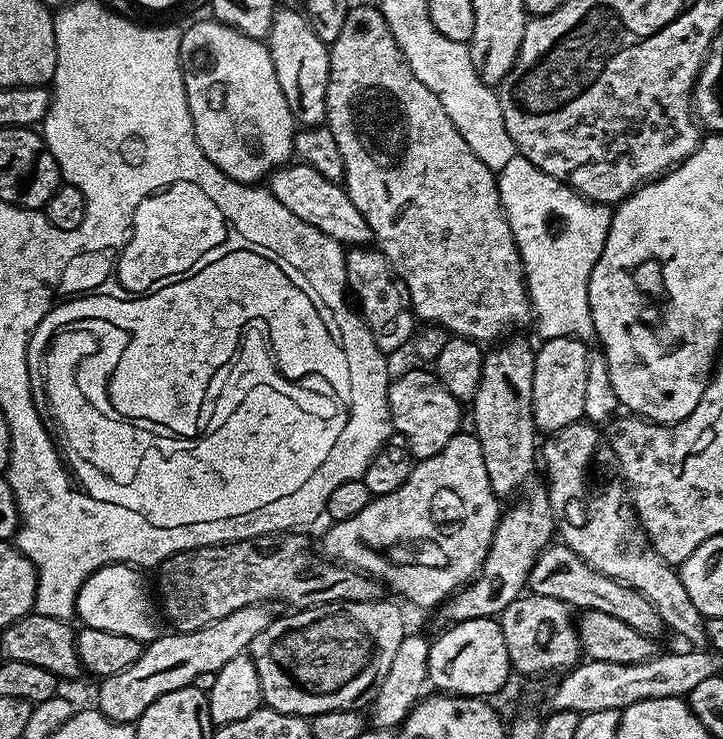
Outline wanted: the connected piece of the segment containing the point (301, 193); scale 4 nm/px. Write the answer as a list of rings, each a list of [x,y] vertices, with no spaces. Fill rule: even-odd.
[[[293,163],[285,167],[281,174],[273,175],[270,182],[273,182],[270,191],[274,198],[278,198],[278,202],[282,202],[286,210],[290,210],[290,214],[298,214],[302,222],[310,222],[310,226],[322,230],[322,234],[334,238],[340,245],[364,246],[372,240],[372,231],[366,218],[362,218],[362,210],[358,210],[358,206],[350,202],[347,191],[337,181],[327,180],[322,173],[308,164]]]

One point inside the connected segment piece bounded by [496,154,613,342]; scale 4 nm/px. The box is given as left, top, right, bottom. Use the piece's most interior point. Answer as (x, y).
(557, 265)

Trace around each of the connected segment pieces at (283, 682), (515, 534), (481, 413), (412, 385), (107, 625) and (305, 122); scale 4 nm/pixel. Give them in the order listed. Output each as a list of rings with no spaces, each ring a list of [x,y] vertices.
[[[387,598],[379,600],[335,600],[329,604],[315,604],[313,608],[289,611],[289,616],[277,615],[266,630],[254,638],[250,655],[254,670],[258,670],[260,698],[267,707],[282,714],[311,718],[329,712],[359,705],[364,695],[379,685],[390,670],[398,646],[406,634],[404,616],[396,604]]]
[[[547,487],[531,488],[519,497],[521,500],[513,508],[503,509],[500,520],[496,523],[492,545],[488,547],[480,571],[463,588],[453,592],[439,605],[441,625],[451,626],[479,616],[496,618],[506,610],[506,606],[510,606],[510,602],[520,599],[538,554],[553,543],[552,531],[555,533],[558,528],[558,521],[552,515]]]
[[[507,340],[484,352],[482,378],[470,402],[471,427],[482,446],[486,474],[490,474],[490,486],[497,498],[505,498],[511,492],[519,493],[529,483],[532,467],[538,464],[538,429],[532,413],[536,354],[533,345],[524,340]]]
[[[423,367],[412,368],[409,372],[404,372],[400,377],[393,379],[388,386],[388,414],[392,417],[392,426],[395,431],[404,435],[406,442],[410,442],[410,450],[416,460],[425,460],[434,454],[438,454],[438,450],[442,450],[442,446],[446,446],[446,442],[450,442],[450,438],[454,438],[457,432],[461,431],[460,424],[460,408],[461,401],[454,398],[454,394],[450,394],[450,390],[446,390],[446,386],[442,386],[442,382],[437,378],[435,371],[428,370],[423,372]]]
[[[106,564],[97,572],[88,575],[88,580],[76,594],[76,616],[81,625],[94,630],[106,630],[110,634],[126,634],[126,638],[134,638],[141,642],[157,640],[162,634],[161,617],[158,615],[158,604],[148,597],[148,584],[139,576],[141,573],[130,564]]]
[[[286,8],[282,12],[277,11],[273,17],[272,30],[266,37],[268,49],[272,51],[272,61],[278,74],[278,82],[286,94],[286,102],[292,107],[293,113],[301,125],[305,128],[321,127],[328,119],[328,79],[330,78],[330,66],[328,57],[330,50],[314,34],[312,27],[303,11]]]

